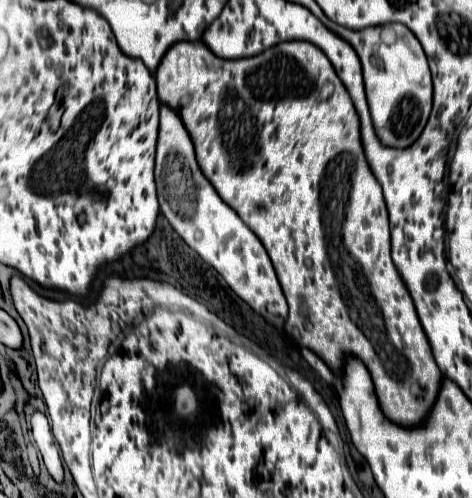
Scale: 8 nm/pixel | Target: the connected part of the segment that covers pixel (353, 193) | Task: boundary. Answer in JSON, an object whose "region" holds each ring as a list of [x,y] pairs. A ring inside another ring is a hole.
{"region":[[[186,41],[186,43],[172,45],[168,49],[168,53],[164,55],[164,59],[156,71],[156,87],[158,87],[160,101],[168,103],[168,107],[180,111],[180,117],[192,137],[198,165],[200,165],[202,173],[206,175],[206,179],[214,185],[218,195],[240,215],[240,219],[260,237],[262,245],[266,247],[266,251],[274,263],[276,275],[280,279],[280,285],[284,289],[284,295],[288,299],[288,305],[290,305],[290,317],[284,325],[284,331],[290,337],[294,337],[300,345],[318,353],[336,375],[342,375],[342,357],[346,357],[346,355],[360,357],[372,375],[376,395],[380,399],[384,415],[388,415],[394,423],[404,425],[404,427],[420,425],[436,401],[436,395],[438,395],[440,383],[442,383],[442,373],[432,357],[428,339],[424,337],[412,297],[392,263],[388,211],[386,211],[386,203],[382,197],[382,187],[380,187],[378,179],[374,177],[374,173],[366,161],[366,155],[364,155],[358,113],[352,105],[352,99],[350,99],[344,83],[338,79],[334,67],[326,59],[326,55],[316,45],[312,45],[308,41],[286,41],[286,43],[278,43],[278,45],[262,51],[260,55],[254,55],[248,59],[220,59],[210,49],[206,49],[206,45],[202,41]],[[326,79],[328,79],[328,83],[334,85],[334,93],[328,99],[320,99],[320,89],[326,83]]]}

